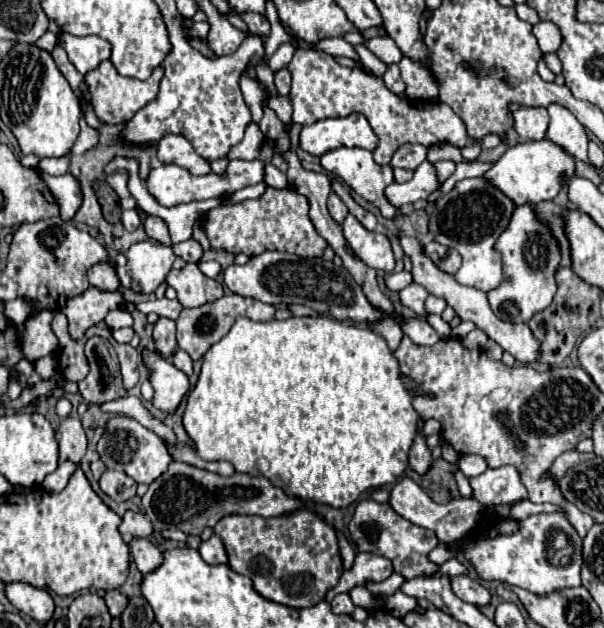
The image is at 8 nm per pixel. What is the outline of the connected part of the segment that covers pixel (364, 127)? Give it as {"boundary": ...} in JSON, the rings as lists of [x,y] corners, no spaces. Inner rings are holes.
{"boundary":[[[353,113],[341,119],[321,119],[301,129],[301,149],[309,155],[321,157],[337,147],[361,147],[373,151],[377,147],[377,137],[369,121]]]}

